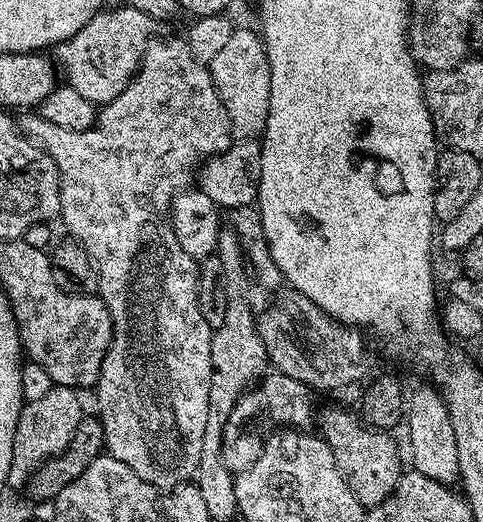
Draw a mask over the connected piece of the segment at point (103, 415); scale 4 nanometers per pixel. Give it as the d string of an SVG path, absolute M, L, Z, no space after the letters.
M155 37L146 44L146 51L142 55L142 63L138 67L138 74L111 103L105 104L97 112L94 126L77 131L76 129L60 129L60 125L52 125L52 121L44 121L36 113L22 113L16 119L16 126L27 139L38 144L42 150L52 157L52 161L58 170L60 177L60 223L67 227L74 242L81 245L88 253L92 265L98 274L97 294L106 303L110 310L114 332L110 338L110 344L106 349L106 356L102 361L100 377L96 384L98 391L97 418L102 420L104 437L106 438L105 450L116 461L124 461L128 469L136 473L144 481L148 481L153 487L173 489L183 486L187 481L195 478L198 466L200 465L200 449L204 445L204 429L208 425L208 389L212 377L212 341L210 340L212 328L208 321L204 321L204 313L200 313L198 304L198 265L199 260L192 258L184 249L180 249L180 241L176 241L176 233L166 225L163 227L134 227L134 219L146 219L150 211L158 215L167 210L174 202L174 197L181 191L187 190L195 182L196 168L211 155L218 155L230 148L232 132L228 113L220 101L220 97L214 88L214 82L210 76L209 66L196 61L196 58L189 51L189 45L185 38L161 39Z

